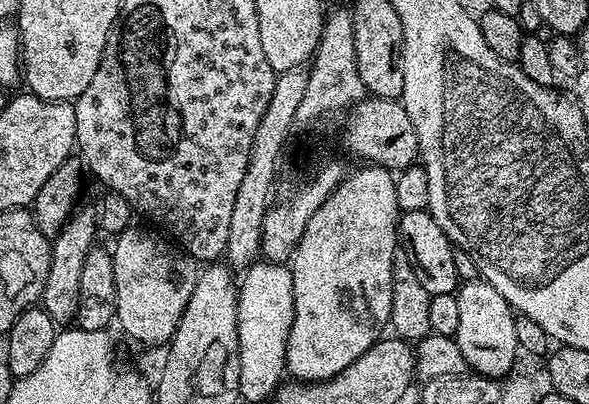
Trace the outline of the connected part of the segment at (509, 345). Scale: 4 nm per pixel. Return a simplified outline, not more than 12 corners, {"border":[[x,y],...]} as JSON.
{"border":[[486,281],[457,290],[453,335],[475,374],[517,362],[516,316]]}

